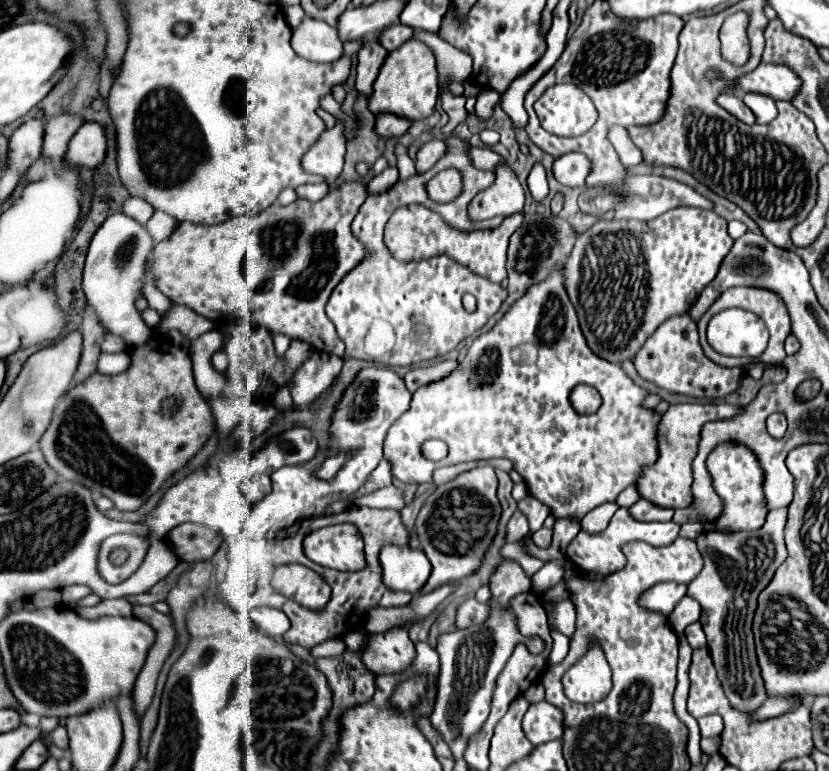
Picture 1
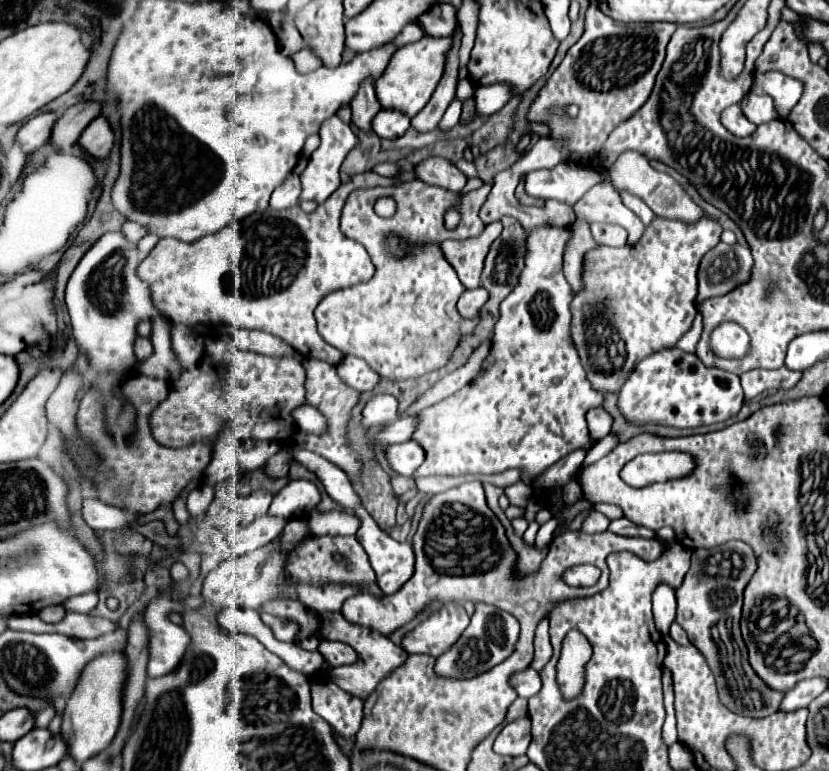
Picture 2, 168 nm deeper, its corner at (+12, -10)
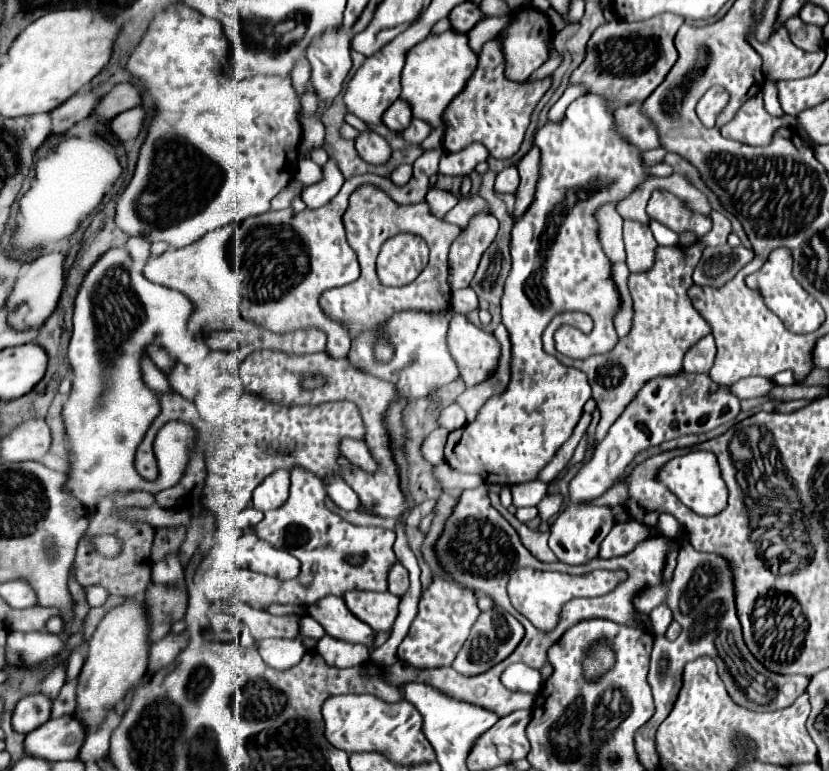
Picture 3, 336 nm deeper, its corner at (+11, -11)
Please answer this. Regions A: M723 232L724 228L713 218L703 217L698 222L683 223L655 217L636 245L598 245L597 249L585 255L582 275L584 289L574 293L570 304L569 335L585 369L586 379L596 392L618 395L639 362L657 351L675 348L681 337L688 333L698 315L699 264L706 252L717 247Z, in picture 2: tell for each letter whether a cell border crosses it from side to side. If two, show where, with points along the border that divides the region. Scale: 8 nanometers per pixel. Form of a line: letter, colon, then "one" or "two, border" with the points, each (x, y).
A: one

